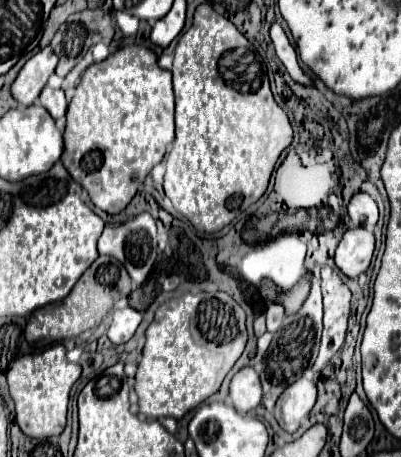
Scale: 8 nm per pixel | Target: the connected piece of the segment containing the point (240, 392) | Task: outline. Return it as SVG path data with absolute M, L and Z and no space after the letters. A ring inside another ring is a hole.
M243 367L233 375L229 399L239 413L247 413L261 403L261 383L253 367Z

